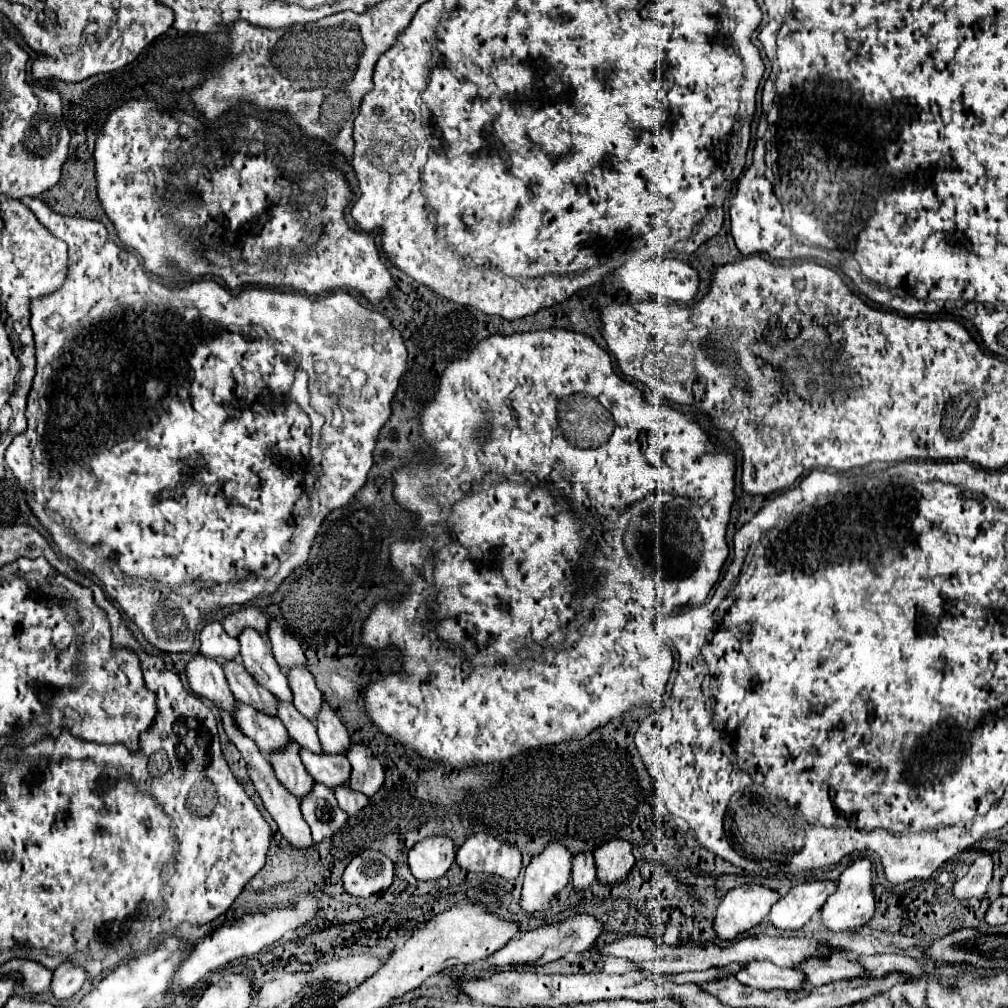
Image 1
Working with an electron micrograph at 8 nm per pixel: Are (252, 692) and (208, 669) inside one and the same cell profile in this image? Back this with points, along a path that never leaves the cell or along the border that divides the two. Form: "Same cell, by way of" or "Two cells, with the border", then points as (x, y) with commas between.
Two cells, with the border (223, 664), (224, 673), (228, 685), (230, 686), (232, 693), (235, 695), (237, 702)

